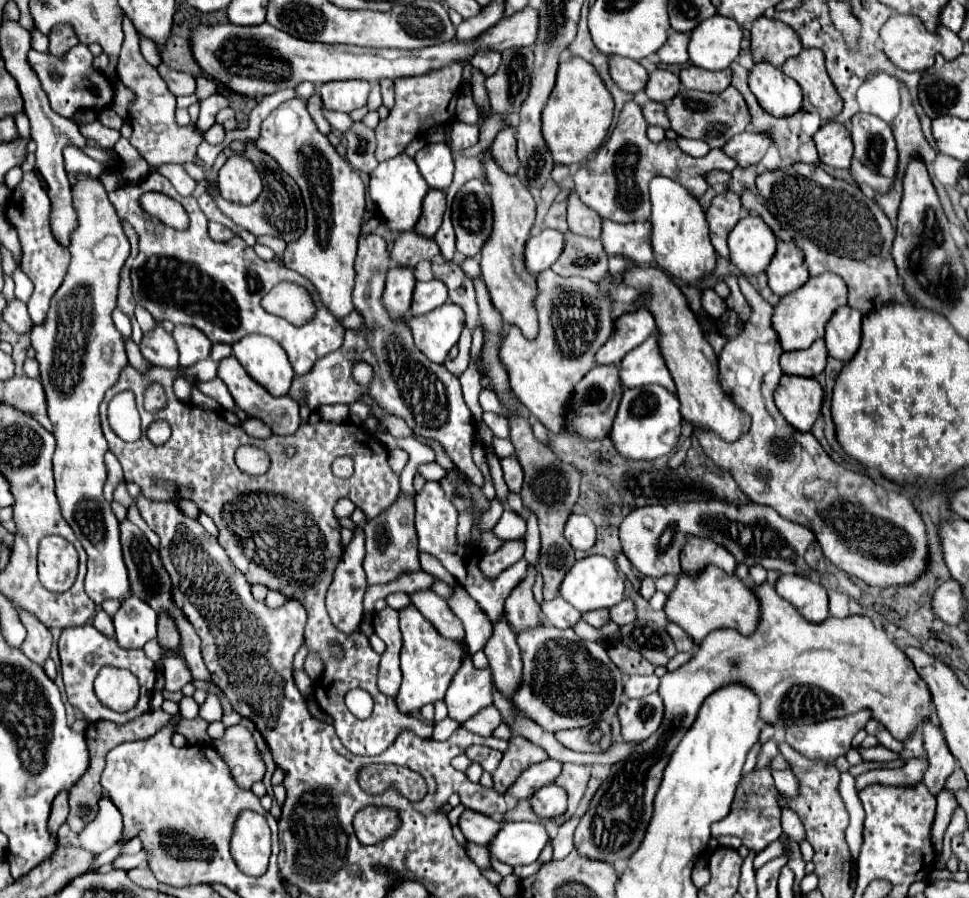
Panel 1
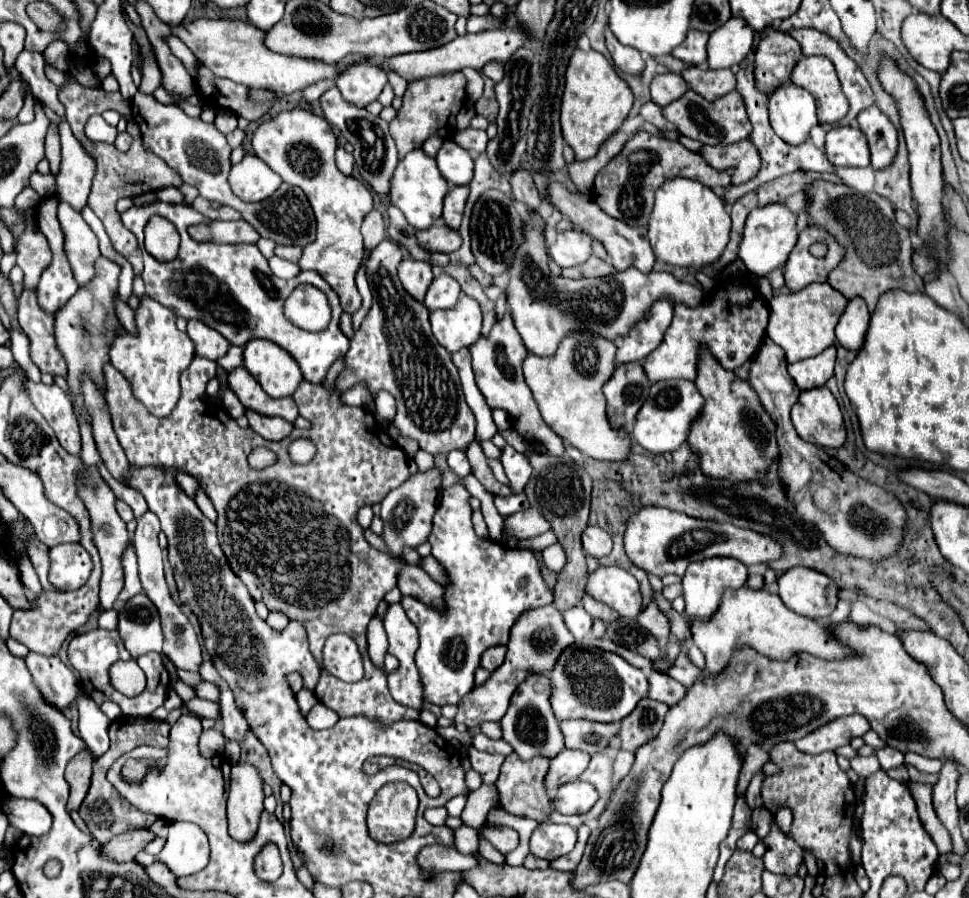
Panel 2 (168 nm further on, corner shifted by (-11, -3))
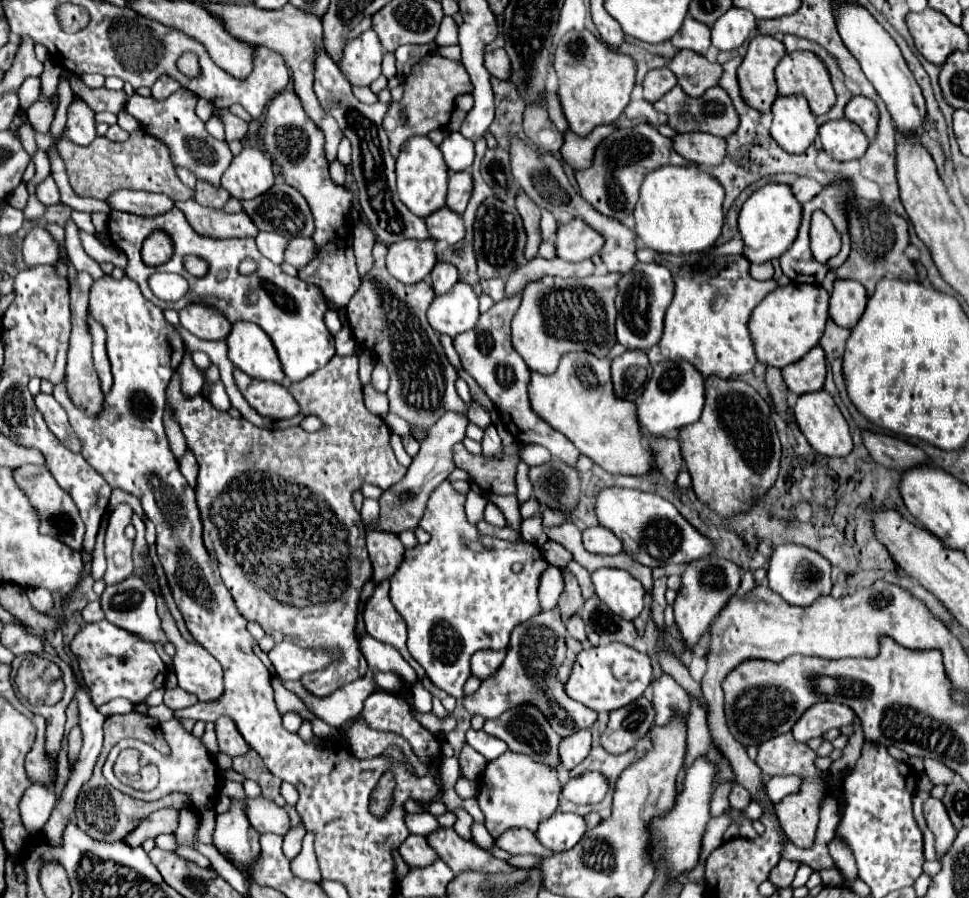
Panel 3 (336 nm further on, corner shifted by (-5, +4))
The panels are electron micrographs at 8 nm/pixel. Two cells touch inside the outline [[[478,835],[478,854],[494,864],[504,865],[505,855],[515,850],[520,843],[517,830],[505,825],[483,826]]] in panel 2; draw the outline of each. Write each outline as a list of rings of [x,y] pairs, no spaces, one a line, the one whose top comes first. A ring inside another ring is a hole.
[[[505,825],[496,827],[483,826],[480,831],[483,833],[483,837],[501,854],[507,855],[519,846],[519,833],[513,828]]]
[[[478,831],[478,835],[478,854],[483,856],[485,860],[489,860],[489,862],[504,865],[506,856],[504,854],[501,854],[499,850],[497,850],[495,847],[493,847],[493,845],[490,844],[490,842],[483,837],[483,833],[481,831]]]

